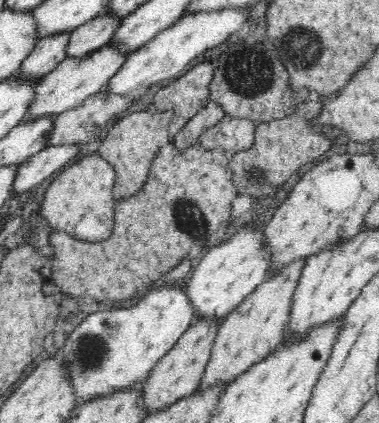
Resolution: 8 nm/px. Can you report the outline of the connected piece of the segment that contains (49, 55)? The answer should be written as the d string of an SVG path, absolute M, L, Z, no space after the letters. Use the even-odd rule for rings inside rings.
M70 32L52 34L46 38L37 39L32 52L22 61L17 76L23 80L40 80L52 72L66 56Z

